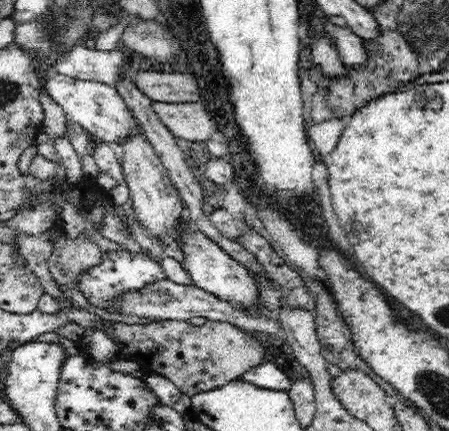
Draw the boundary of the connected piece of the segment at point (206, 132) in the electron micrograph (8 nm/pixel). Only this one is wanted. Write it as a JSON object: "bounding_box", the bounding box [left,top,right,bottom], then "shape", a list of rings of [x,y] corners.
{"bounding_box":[153,102,218,142],"shape":[[[153,102],[153,112],[176,139],[202,142],[218,130],[202,102]]]}

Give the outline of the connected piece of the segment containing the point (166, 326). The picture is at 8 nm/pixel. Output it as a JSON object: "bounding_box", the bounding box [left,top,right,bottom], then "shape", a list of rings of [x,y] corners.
{"bounding_box":[108,320,266,397],"shape":[[[161,320],[150,324],[111,322],[108,337],[118,345],[118,358],[146,359],[145,371],[169,378],[174,386],[190,397],[242,378],[247,370],[262,364],[266,354],[261,340],[256,340],[236,325],[217,320],[207,320],[203,325],[180,320]]]}

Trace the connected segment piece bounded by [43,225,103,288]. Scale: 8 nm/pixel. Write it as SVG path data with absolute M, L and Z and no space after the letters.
M58 225L44 234L45 240L54 245L54 252L49 256L47 265L58 284L77 288L77 276L81 271L96 266L103 253L99 247L84 235L72 239Z

